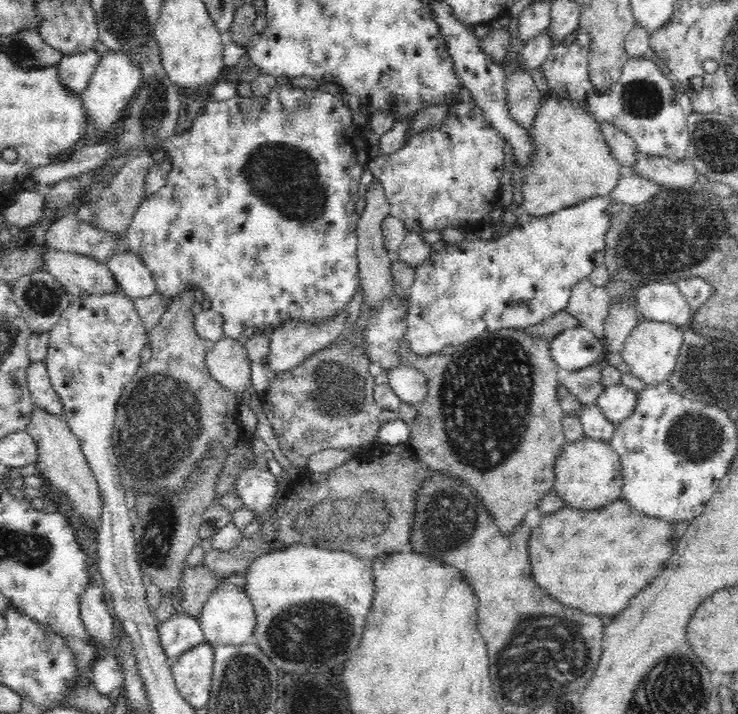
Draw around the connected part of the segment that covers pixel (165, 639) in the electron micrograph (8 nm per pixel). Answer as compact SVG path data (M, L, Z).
M174 615L158 627L158 633L166 657L173 659L180 658L205 640L200 618L194 616Z

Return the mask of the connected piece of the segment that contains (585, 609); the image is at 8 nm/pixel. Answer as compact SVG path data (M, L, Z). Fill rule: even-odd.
M623 498L616 499L614 502L600 508L595 508L594 510L580 510L565 506L556 512L547 515L543 514L541 523L534 529L529 540L529 561L530 564L532 564L532 570L534 570L534 580L536 580L538 586L546 590L552 598L560 600L560 602L566 604L566 606L580 608L582 613L608 617L619 616L630 604L634 596L636 596L644 586L648 586L648 584L664 570L664 566L666 566L666 562L668 562L668 559L672 556L676 544L674 537L672 537L674 536L674 528L675 524L640 513L640 511L637 511L634 507L628 505Z

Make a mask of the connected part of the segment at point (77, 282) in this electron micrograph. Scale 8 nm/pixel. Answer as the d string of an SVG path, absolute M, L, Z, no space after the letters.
M46 248L42 260L43 272L52 275L69 295L103 295L121 289L108 266L92 256Z

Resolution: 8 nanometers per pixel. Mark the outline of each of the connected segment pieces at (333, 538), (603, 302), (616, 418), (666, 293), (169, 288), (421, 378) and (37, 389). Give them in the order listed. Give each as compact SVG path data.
M376 441L376 444L370 444L366 450L354 456L343 466L324 473L314 474L300 468L299 476L287 486L281 505L258 532L249 539L243 539L237 547L231 548L229 551L222 552L216 548L205 551L201 564L215 572L216 576L222 576L225 579L233 573L244 577L256 557L296 543L308 545L314 542L314 545L318 544L324 549L324 538L330 540L330 549L349 552L369 562L380 554L400 552L402 546L408 544L408 540L410 540L416 496L418 496L420 484L430 478L432 478L432 471L419 460L407 442L401 446L392 446Z
M588 278L572 288L565 311L577 318L582 327L591 330L598 340L603 341L610 304L610 291L606 287L596 287Z
M620 382L605 387L596 403L601 408L606 419L617 425L628 419L628 416L631 416L637 403L637 394Z
M651 281L650 284L636 287L633 294L636 307L645 320L668 322L680 328L691 325L693 312L676 282L664 284Z
M286 83L276 85L267 95L243 97L238 94L230 100L210 100L187 132L175 134L154 145L154 148L162 147L171 157L172 170L167 183L137 209L126 229L126 240L129 249L142 259L152 273L157 292L171 301L184 290L199 288L210 300L211 309L223 318L223 336L236 340L243 338L244 326L260 332L266 328L276 329L292 320L310 324L324 322L336 316L337 312L342 312L354 298L360 282L356 234L360 216L356 214L356 204L359 201L358 184L367 178L367 164L370 161L367 137L361 127L354 124L353 113L347 104L330 93L306 87L295 88Z
M398 365L388 370L387 383L406 404L418 404L428 394L427 378L423 372L410 368L409 365Z
M45 361L27 368L27 385L34 404L52 415L63 415L63 404L52 386Z

